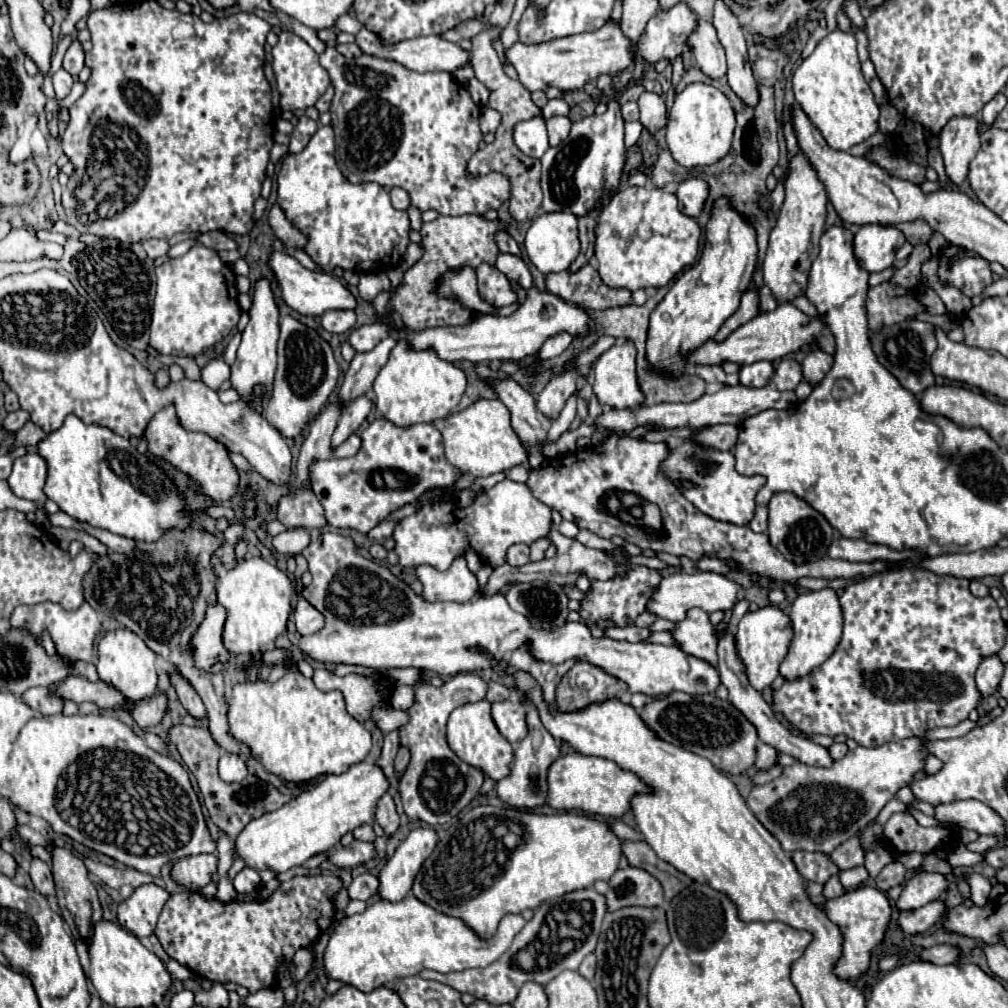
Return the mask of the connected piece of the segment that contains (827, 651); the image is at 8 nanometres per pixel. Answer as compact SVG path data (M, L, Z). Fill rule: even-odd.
M821 589L821 591L811 591L811 593L799 593L795 603L791 605L789 617L793 621L795 637L791 641L789 655L785 657L785 661L779 667L779 675L785 681L795 681L795 679L805 677L807 673L811 673L811 669L815 669L827 657L831 657L831 653L835 651L835 647L841 641L843 613L839 607L837 593L833 589Z

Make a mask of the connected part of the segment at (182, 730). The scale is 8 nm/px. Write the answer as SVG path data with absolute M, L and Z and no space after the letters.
M177 725L169 731L169 737L177 745L177 749L183 757L183 763L189 767L189 771L195 775L195 779L199 783L199 789L201 789L201 795L203 795L211 821L231 839L235 839L249 821L261 817L263 813L275 811L293 799L291 795L281 793L271 783L261 781L255 775L247 775L247 779L241 781L239 787L237 787L237 783L223 783L217 773L217 761L221 755L221 747L215 743L215 739L211 737L211 733L207 729Z

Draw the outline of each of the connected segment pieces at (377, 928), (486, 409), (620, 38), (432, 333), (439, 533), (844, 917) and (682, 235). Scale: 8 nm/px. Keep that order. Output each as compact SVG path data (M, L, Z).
M407 895L399 903L379 899L363 913L333 923L323 965L329 979L337 979L367 993L381 985L391 985L395 977L417 975L423 969L451 973L469 967L485 967L509 949L513 937L523 929L523 925L525 919L521 915L509 913L499 921L491 939L481 939L465 925L463 919L435 911L415 895Z
M479 399L471 403L469 407L451 413L445 419L445 429L443 429L443 445L445 445L445 457L463 473L471 473L473 477L489 477L493 473L507 471L515 465L525 465L527 463L527 447L519 441L517 433L511 429L511 419L509 419L509 409L499 401L499 399Z
M607 21L599 31L593 33L579 33L569 37L551 39L537 45L525 45L525 43L513 43L509 49L505 49L505 59L509 65L515 67L519 81L529 91L539 91L545 87L557 87L561 91L577 91L585 81L595 81L599 75L607 73L619 73L631 63L629 53L629 39L621 33L621 27L613 21Z
M535 285L527 289L527 299L521 305L513 317L497 317L497 315L483 315L479 319L473 319L471 323L457 325L457 327L433 327L423 329L421 333L409 333L405 337L409 349L413 351L425 351L433 349L439 359L443 361L519 361L529 355L537 355L541 345L547 337L553 333L573 333L573 335L585 335L589 331L589 317L579 307L573 307L565 301L561 301L557 295L539 291Z
M503 479L493 489L477 495L475 501L465 509L461 509L457 503L425 503L419 513L401 519L393 539L397 543L395 553L399 555L401 565L417 567L427 563L445 571L453 563L453 557L467 551L483 555L483 559L493 567L503 565L509 545L531 545L537 539L549 537L551 527L551 509L541 505L541 501L529 493L525 483Z
M857 887L851 891L845 891L839 897L825 899L823 903L817 903L817 907L839 927L843 933L843 953L833 965L833 973L843 981L857 981L861 979L869 969L871 951L883 941L885 931L891 921L891 905L883 891L875 887Z
M627 187L601 209L595 235L595 257L603 283L635 291L663 287L685 267L693 265L699 253L701 227L677 209L673 193L659 187Z

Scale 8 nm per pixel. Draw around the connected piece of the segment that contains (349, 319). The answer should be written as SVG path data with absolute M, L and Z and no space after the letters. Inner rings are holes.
M327 311L321 315L321 325L329 333L347 333L355 327L355 311Z

